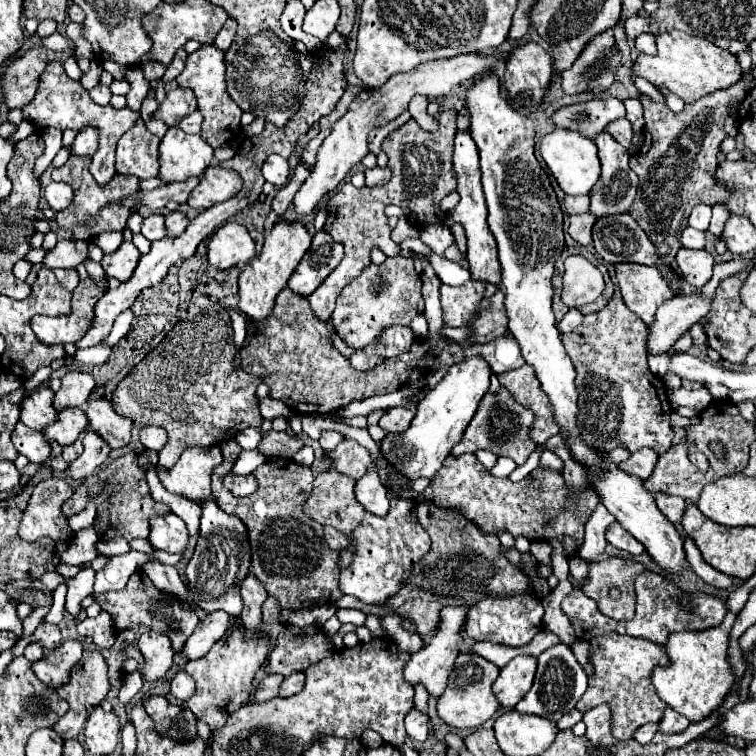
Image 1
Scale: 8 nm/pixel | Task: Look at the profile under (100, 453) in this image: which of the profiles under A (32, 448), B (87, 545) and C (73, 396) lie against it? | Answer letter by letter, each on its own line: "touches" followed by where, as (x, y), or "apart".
A: apart
B: apart
C: apart

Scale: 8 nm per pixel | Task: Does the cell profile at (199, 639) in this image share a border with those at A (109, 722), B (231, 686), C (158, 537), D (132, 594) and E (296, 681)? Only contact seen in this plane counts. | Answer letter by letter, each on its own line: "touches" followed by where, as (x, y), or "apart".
A: apart
B: touches (211, 647)
C: apart
D: touches (190, 634)
E: apart

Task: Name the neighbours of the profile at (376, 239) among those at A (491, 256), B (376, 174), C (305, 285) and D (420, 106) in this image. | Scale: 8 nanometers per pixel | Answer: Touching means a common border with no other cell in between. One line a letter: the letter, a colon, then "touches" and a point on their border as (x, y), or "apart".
A: touches (452, 154)
B: touches (382, 184)
C: touches (336, 266)
D: touches (424, 128)

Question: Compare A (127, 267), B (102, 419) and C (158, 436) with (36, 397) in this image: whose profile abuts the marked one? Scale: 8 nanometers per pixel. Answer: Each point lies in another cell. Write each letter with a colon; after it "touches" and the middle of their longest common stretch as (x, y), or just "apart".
A: apart
B: apart
C: apart

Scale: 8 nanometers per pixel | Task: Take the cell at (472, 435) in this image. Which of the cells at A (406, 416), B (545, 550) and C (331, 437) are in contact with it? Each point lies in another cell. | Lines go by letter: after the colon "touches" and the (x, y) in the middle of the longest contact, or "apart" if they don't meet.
A: apart
B: apart
C: apart

